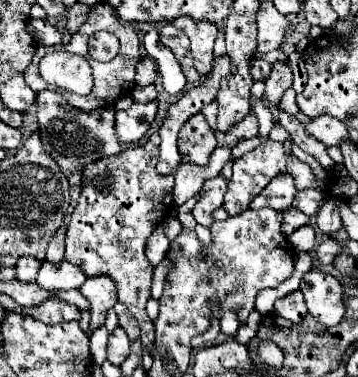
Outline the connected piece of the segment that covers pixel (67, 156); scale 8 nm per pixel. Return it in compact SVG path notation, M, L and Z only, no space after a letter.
M42 90L36 96L36 110L38 110L42 144L44 144L46 152L56 160L62 174L70 180L72 204L70 204L70 210L66 214L66 218L64 218L64 224L58 228L56 236L50 240L48 252L46 252L48 262L60 264L64 260L64 246L66 246L64 240L66 240L66 230L68 230L68 222L70 222L70 212L72 212L72 208L76 204L76 198L80 194L80 188L82 188L82 170L86 168L86 164L96 162L96 160L100 160L104 156L120 154L122 144L118 142L118 138L114 134L114 110L112 108L102 108L98 112L86 114L84 110L78 110L78 108L70 106L60 94L56 94L52 90Z

